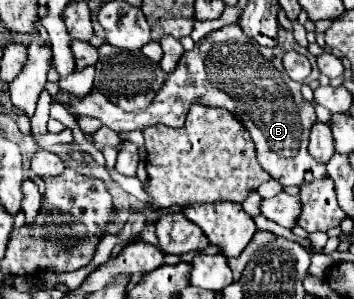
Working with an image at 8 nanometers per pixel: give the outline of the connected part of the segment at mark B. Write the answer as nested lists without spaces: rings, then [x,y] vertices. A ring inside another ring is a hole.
[[[279,26],[277,32],[277,44],[275,48],[263,48],[253,42],[221,42],[225,40],[221,34],[223,30],[215,30],[211,36],[207,36],[201,44],[195,44],[191,52],[183,52],[179,58],[179,64],[175,72],[171,72],[163,84],[163,88],[157,92],[155,100],[149,108],[137,110],[135,116],[131,112],[123,112],[115,104],[107,100],[99,90],[91,90],[85,98],[77,100],[69,94],[59,92],[55,96],[57,102],[69,102],[73,106],[73,112],[77,116],[95,116],[105,126],[109,126],[115,132],[131,132],[141,130],[145,126],[153,124],[165,124],[165,126],[183,126],[187,110],[193,102],[205,104],[205,106],[219,106],[235,114],[243,126],[249,130],[255,148],[257,148],[257,160],[283,186],[299,186],[303,182],[311,182],[315,178],[325,178],[327,170],[323,162],[317,162],[307,152],[309,142],[309,130],[311,124],[317,120],[313,104],[305,102],[301,96],[301,82],[295,82],[287,76],[283,68],[283,54],[289,50],[295,50],[299,54],[305,54],[313,58],[307,48],[301,48],[293,34]]]

